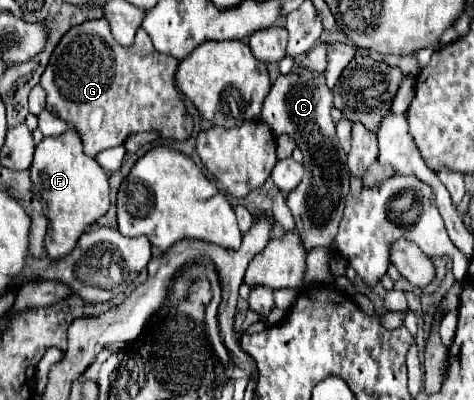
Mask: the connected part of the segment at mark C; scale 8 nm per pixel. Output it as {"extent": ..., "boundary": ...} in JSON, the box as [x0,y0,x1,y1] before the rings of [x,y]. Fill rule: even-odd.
{"extent":[262,70,350,250],"boundary":[[[294,70],[290,76],[278,76],[262,106],[262,120],[270,126],[274,136],[290,134],[296,140],[298,148],[304,152],[304,178],[298,188],[288,194],[286,204],[294,214],[296,230],[300,232],[306,250],[312,250],[316,246],[332,246],[350,188],[346,152],[336,138],[330,110],[332,90],[326,86],[324,72],[314,70]]]}

